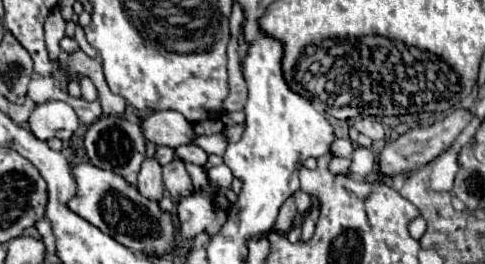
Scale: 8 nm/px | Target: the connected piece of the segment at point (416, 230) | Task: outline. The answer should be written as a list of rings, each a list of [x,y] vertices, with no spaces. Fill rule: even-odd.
[[[418,216],[410,222],[408,230],[414,239],[420,240],[426,231],[426,227],[426,221],[421,216]]]

